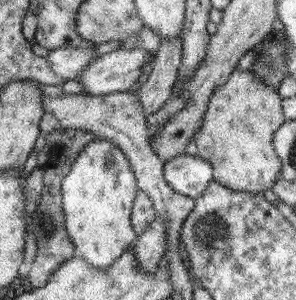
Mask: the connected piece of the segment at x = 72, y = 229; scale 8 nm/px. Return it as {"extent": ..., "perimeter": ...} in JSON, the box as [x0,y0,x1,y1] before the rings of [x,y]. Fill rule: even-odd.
{"extent":[61,138,138,269],"perimeter":[[[96,138],[80,152],[61,184],[65,227],[77,255],[97,269],[107,269],[136,243],[131,212],[138,183],[127,157],[113,142]]]}

